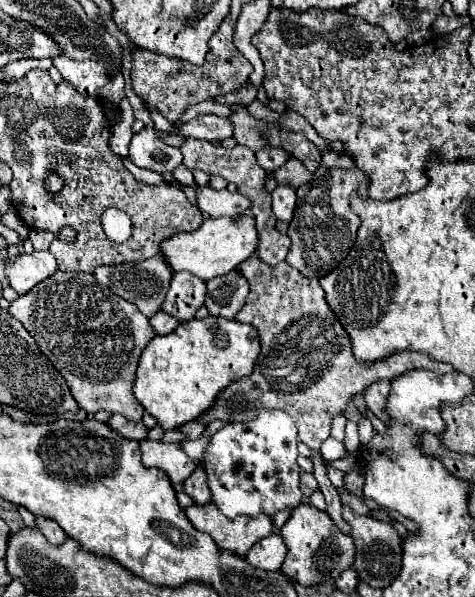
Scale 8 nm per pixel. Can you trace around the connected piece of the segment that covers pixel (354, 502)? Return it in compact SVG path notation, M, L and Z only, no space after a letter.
M338 490L340 492L340 502L342 506L348 506L350 510L358 512L358 514L370 514L370 510L366 508L366 504L362 502L362 498L358 498L356 494L350 494L346 490Z

